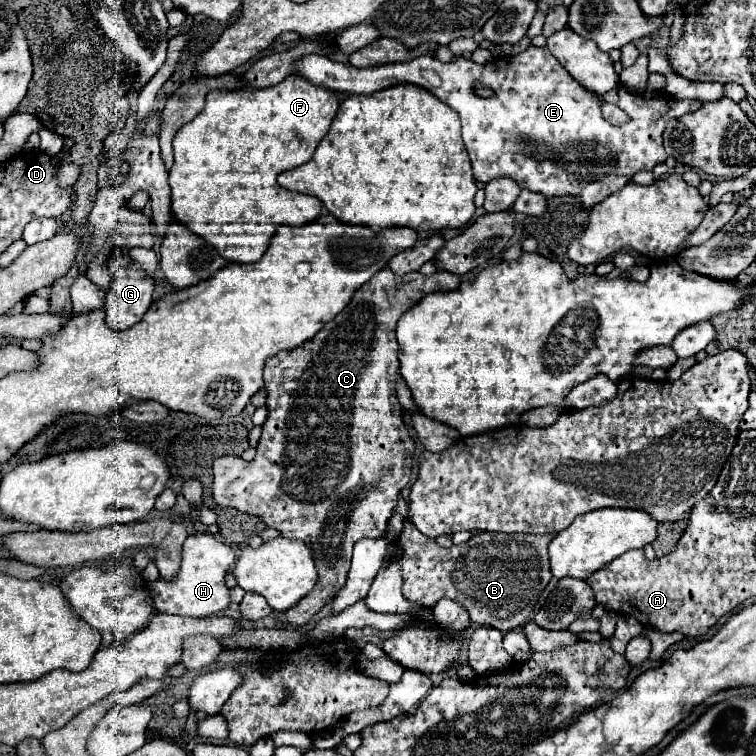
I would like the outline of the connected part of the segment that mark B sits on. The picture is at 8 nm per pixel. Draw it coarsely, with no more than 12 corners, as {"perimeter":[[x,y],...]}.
{"perimeter":[[411,522],[403,594],[477,626],[533,620],[555,534],[479,532],[443,548]]}

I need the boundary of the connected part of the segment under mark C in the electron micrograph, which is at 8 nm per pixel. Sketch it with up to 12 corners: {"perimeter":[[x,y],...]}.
{"perimeter":[[377,272],[265,360],[251,462],[213,498],[305,542],[305,626],[381,538],[415,442],[397,320],[459,276]]}

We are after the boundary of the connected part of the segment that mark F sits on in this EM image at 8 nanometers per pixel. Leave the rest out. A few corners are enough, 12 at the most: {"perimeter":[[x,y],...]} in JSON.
{"perimeter":[[211,90],[173,140],[173,214],[229,262],[319,218],[277,176],[333,90]]}

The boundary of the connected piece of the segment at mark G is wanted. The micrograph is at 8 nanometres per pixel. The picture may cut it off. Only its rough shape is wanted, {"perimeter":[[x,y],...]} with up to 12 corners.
{"perimeter":[[129,264],[113,274],[106,322],[127,330],[151,302],[153,276]]}

